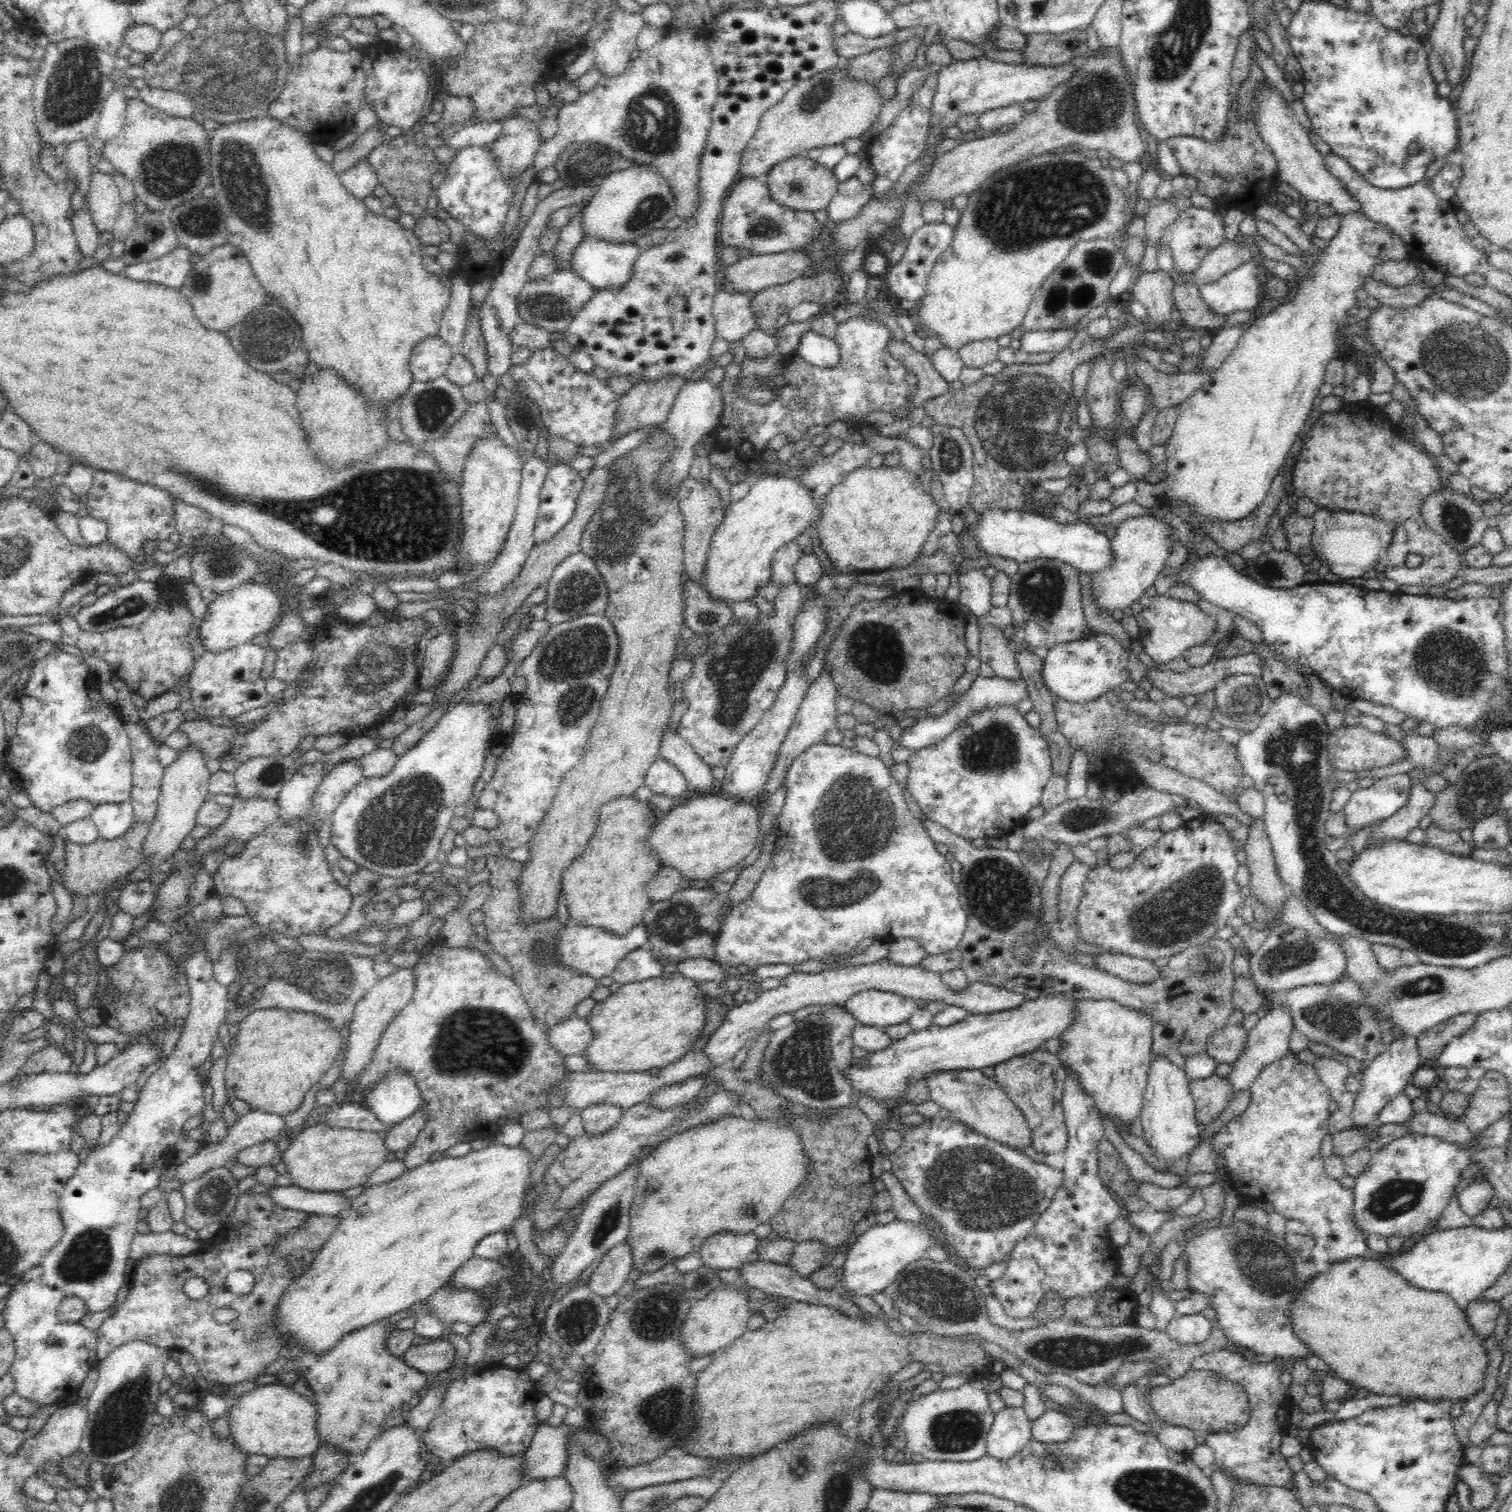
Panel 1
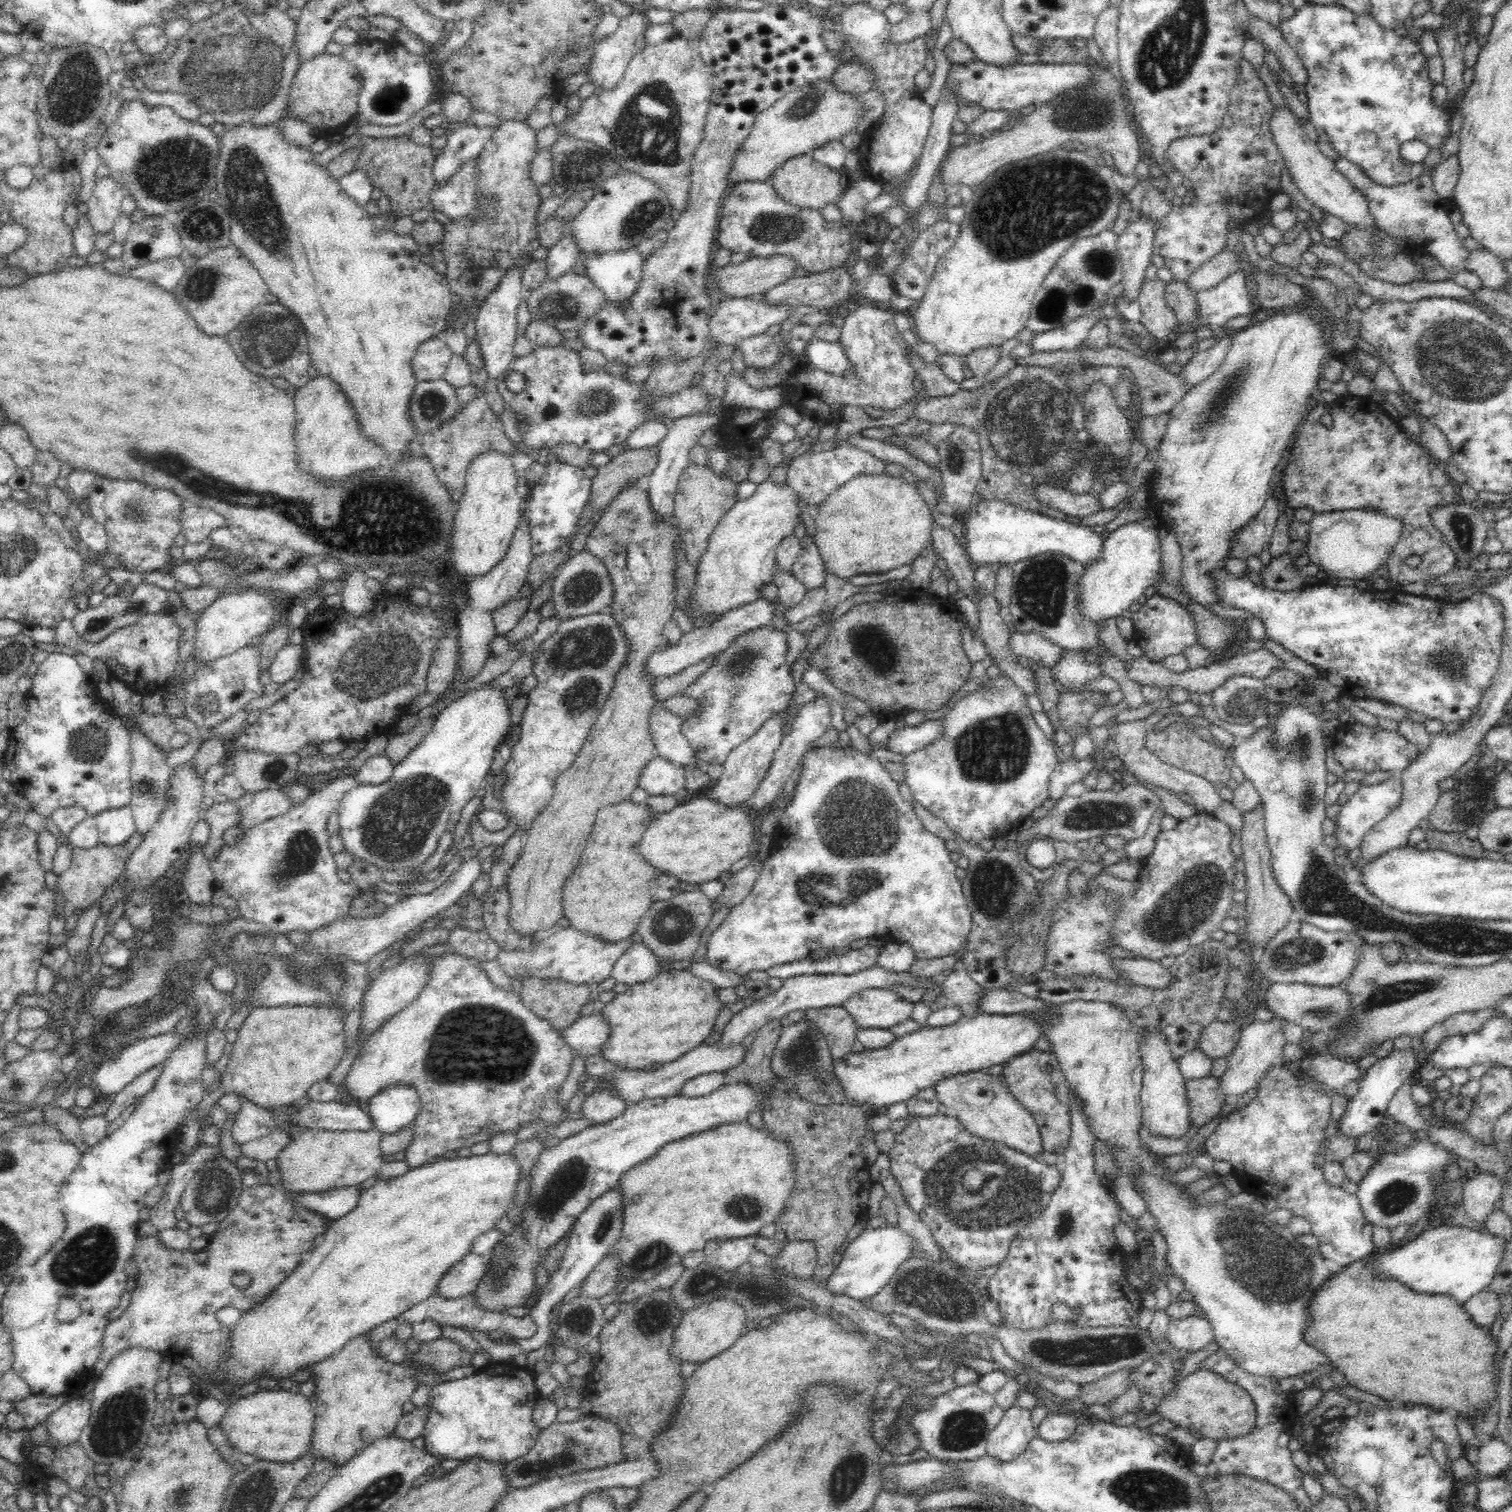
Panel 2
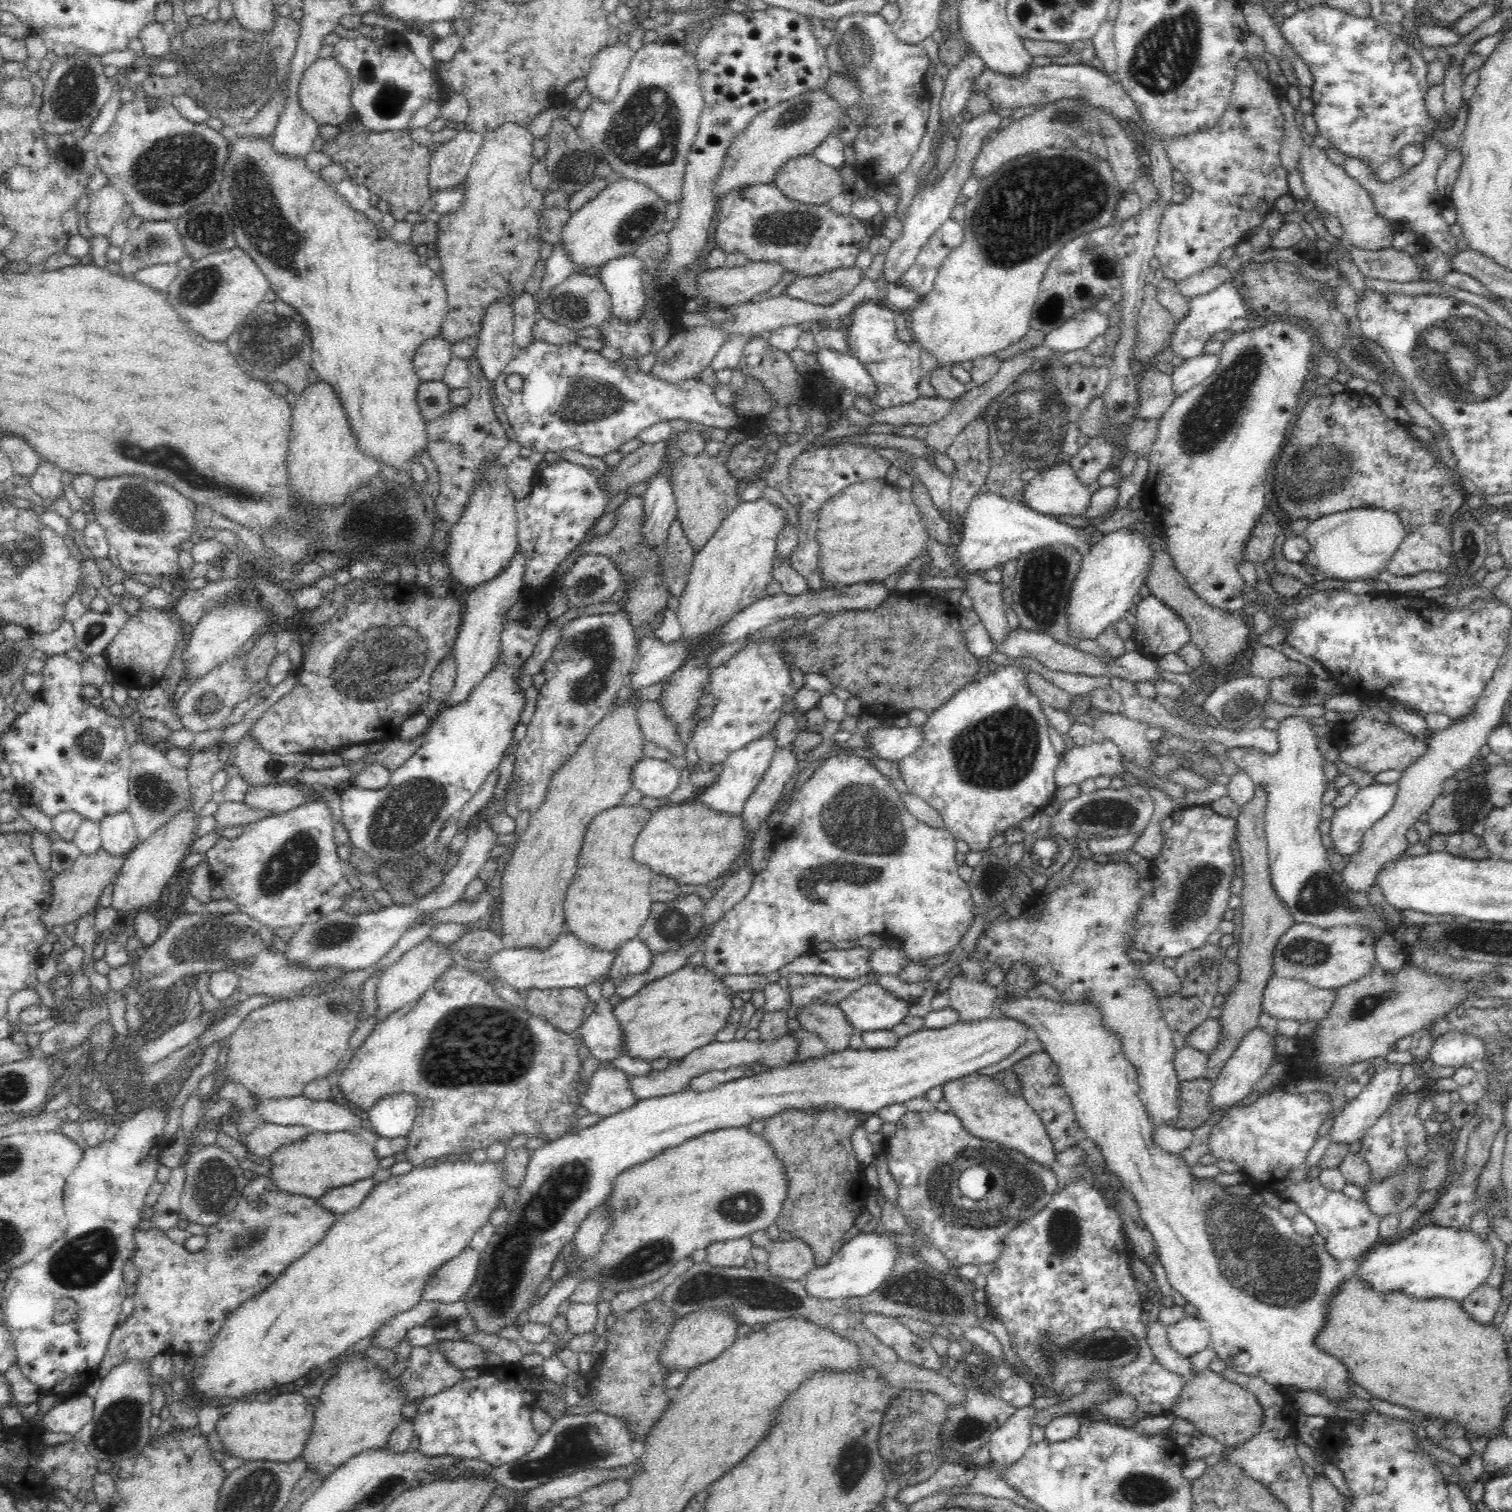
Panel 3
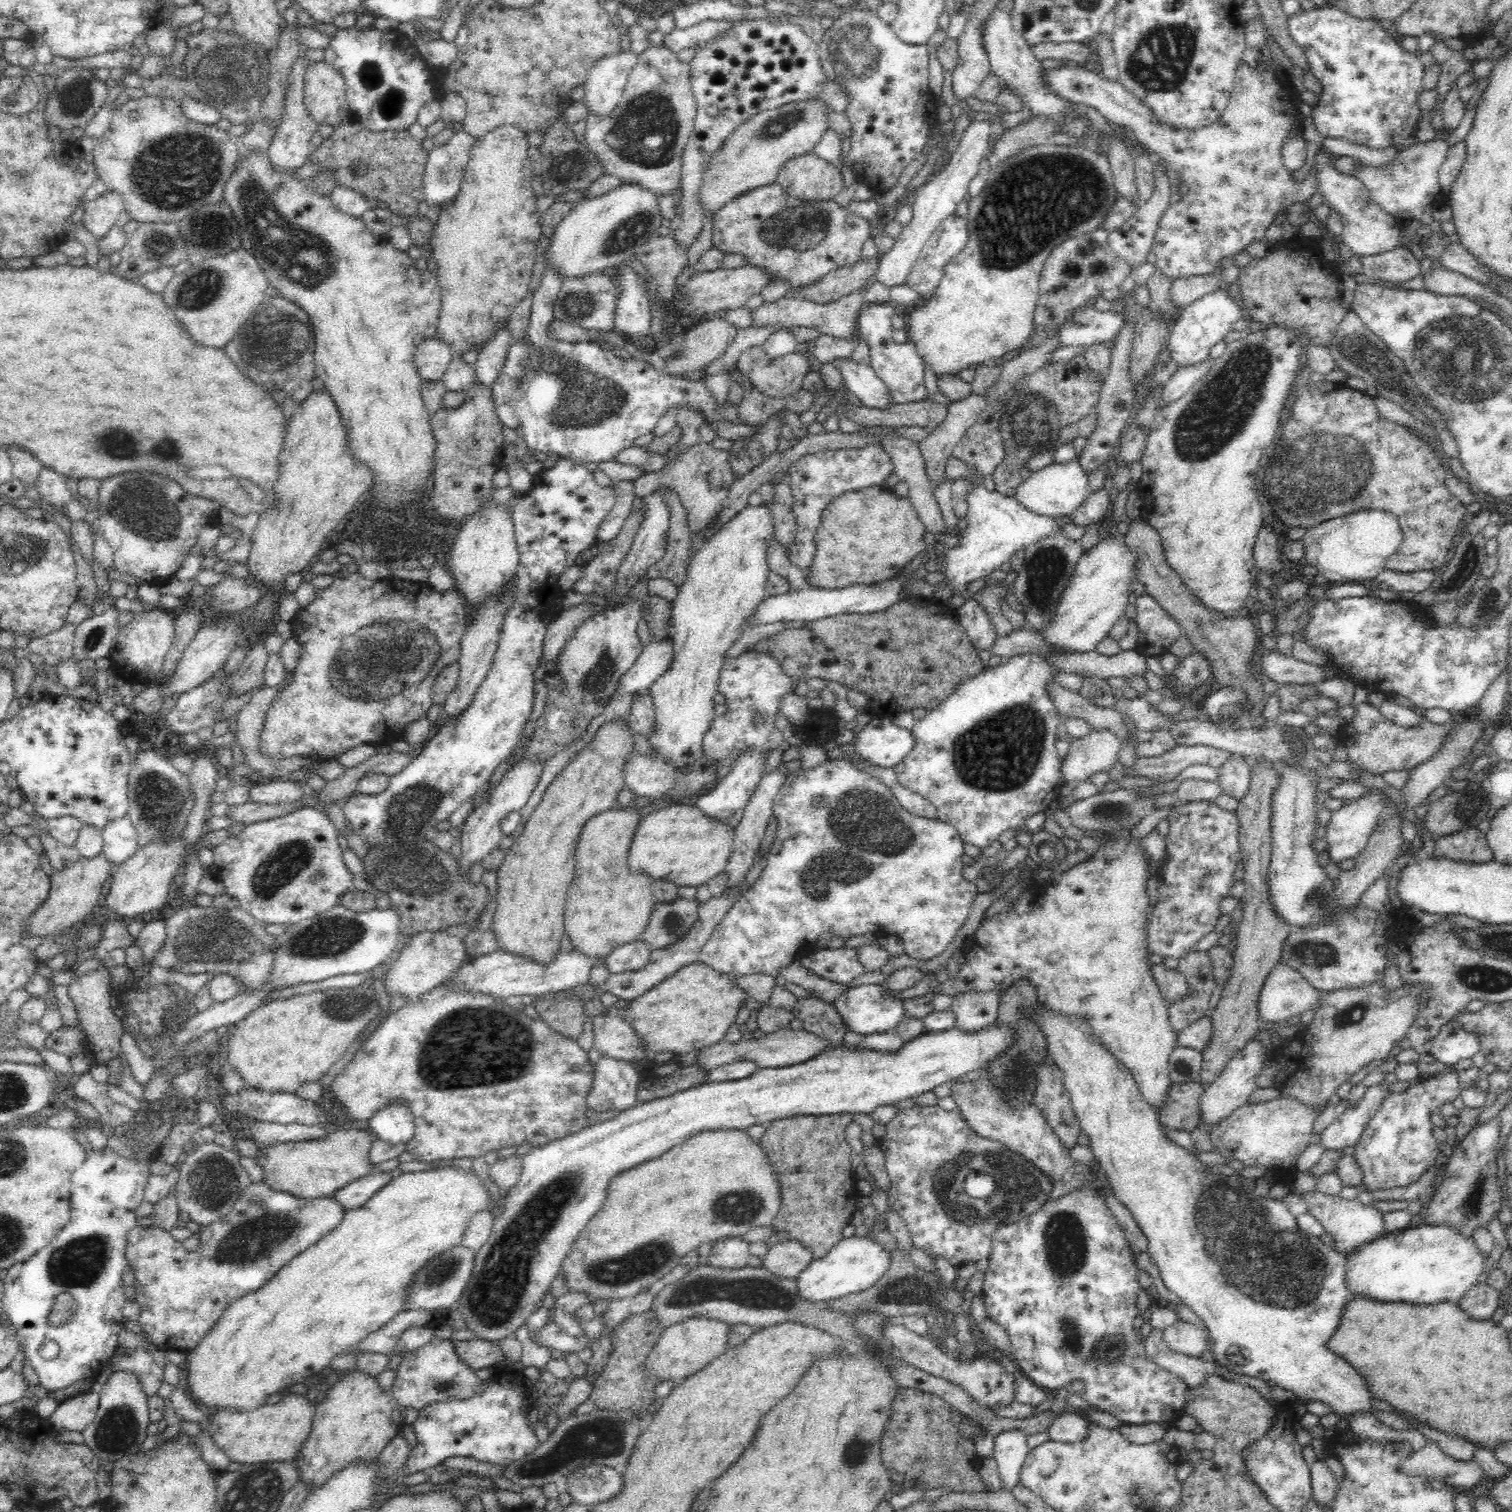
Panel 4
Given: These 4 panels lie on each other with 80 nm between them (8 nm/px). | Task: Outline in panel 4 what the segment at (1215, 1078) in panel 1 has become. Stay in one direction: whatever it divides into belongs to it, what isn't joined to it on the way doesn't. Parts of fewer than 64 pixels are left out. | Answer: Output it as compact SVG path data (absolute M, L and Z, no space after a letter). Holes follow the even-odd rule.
M1201 1081L1174 1083L1159 1110L1159 1122L1165 1129L1193 1131L1201 1121L1201 1096L1206 1085Z

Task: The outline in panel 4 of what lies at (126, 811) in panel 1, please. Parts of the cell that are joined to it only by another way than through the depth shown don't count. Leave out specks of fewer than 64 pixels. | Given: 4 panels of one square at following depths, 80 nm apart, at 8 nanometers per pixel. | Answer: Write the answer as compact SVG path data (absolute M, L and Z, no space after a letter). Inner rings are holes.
M128 816L108 822L101 836L104 855L116 866L131 858L138 848L137 831Z

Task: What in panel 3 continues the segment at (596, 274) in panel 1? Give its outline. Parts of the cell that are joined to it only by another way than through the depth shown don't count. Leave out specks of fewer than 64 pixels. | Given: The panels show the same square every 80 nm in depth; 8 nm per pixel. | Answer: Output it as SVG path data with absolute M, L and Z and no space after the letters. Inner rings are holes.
M635 253L618 256L618 258L608 260L606 264L598 266L596 277L600 279L600 283L604 285L604 289L610 295L613 314L626 323L632 323L640 319L643 314L645 306L644 282L642 280L642 276L644 276L643 270L646 270L643 262Z

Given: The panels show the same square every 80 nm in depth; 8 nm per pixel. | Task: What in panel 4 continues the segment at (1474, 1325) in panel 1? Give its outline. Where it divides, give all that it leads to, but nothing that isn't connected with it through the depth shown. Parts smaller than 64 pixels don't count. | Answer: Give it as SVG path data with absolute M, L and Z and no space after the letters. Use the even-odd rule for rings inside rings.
M1479 1282L1457 1304L1472 1319L1484 1322L1492 1317L1500 1303L1500 1292L1485 1282Z

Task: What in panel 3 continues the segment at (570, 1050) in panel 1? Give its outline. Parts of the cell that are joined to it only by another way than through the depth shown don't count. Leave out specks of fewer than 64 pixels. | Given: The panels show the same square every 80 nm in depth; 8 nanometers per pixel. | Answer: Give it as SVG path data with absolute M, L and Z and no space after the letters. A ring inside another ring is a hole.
M606 1000L574 1031L576 1044L583 1044L598 1061L610 1061L622 1054L622 1029L612 1013L612 1005Z

